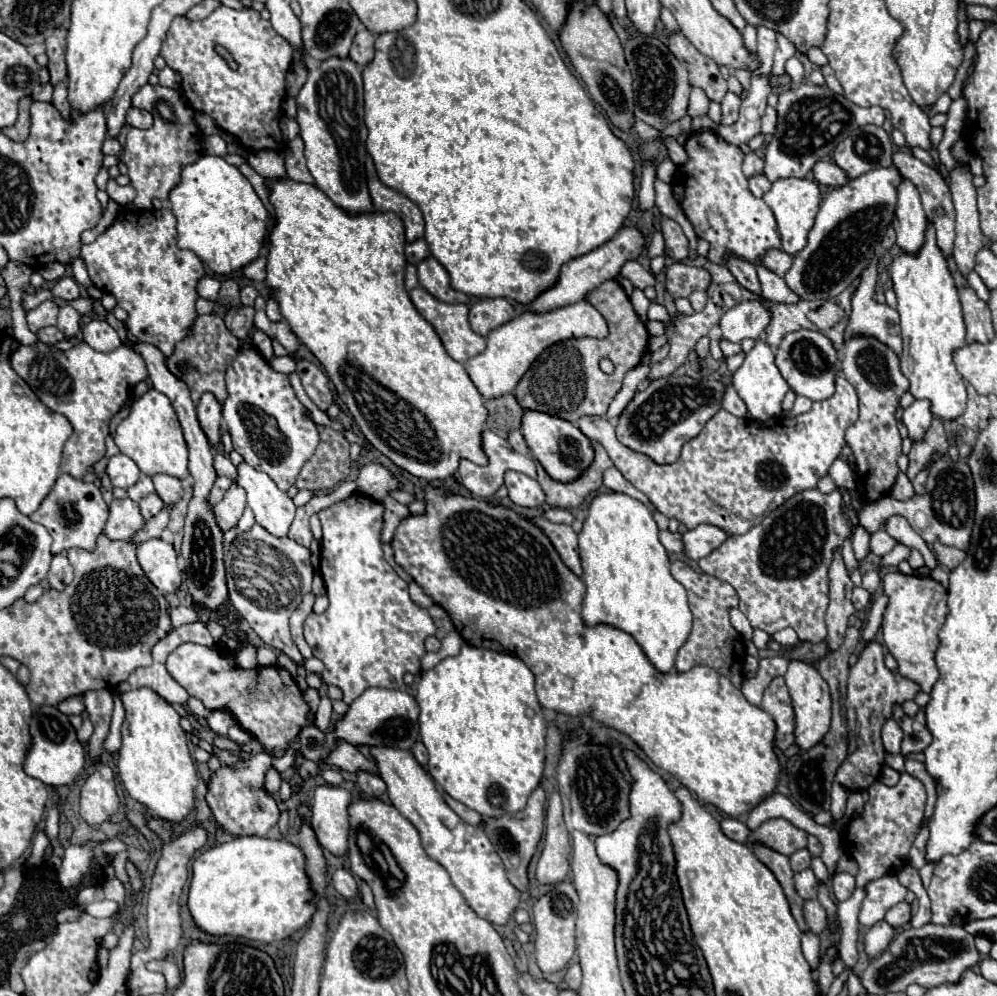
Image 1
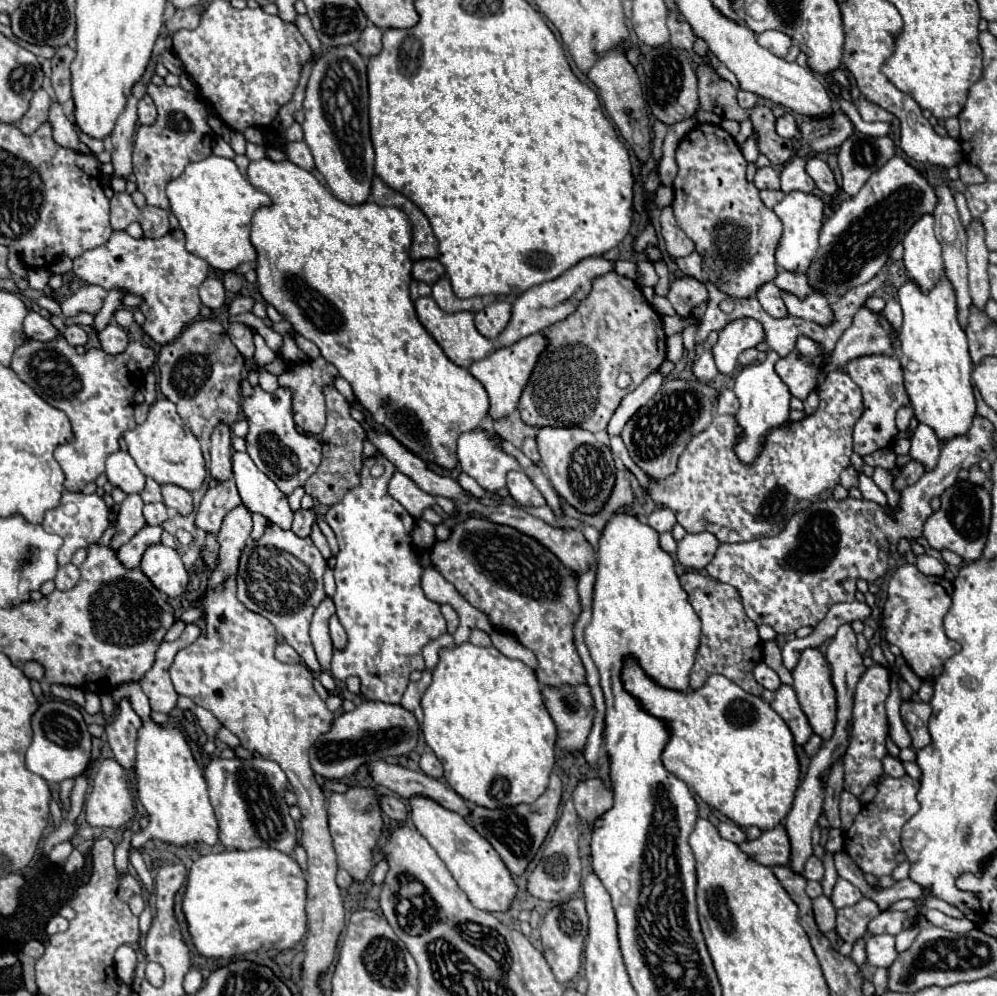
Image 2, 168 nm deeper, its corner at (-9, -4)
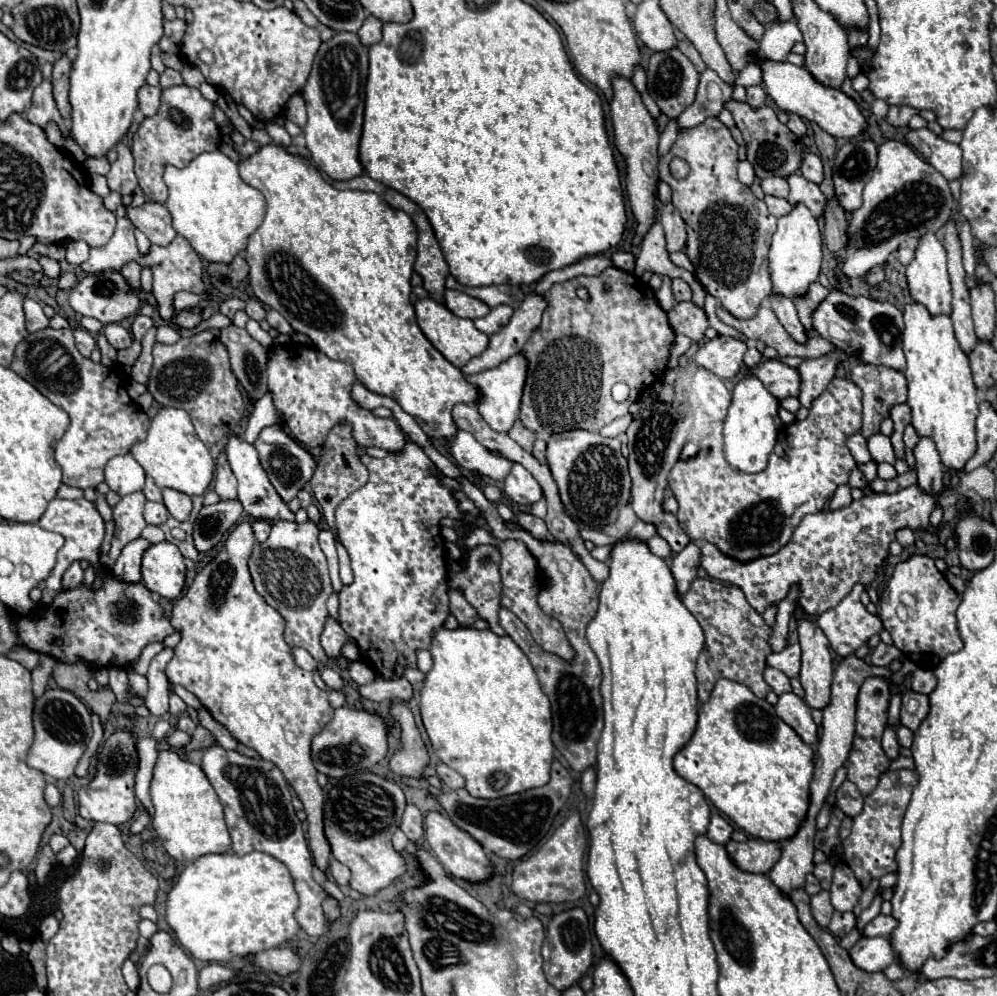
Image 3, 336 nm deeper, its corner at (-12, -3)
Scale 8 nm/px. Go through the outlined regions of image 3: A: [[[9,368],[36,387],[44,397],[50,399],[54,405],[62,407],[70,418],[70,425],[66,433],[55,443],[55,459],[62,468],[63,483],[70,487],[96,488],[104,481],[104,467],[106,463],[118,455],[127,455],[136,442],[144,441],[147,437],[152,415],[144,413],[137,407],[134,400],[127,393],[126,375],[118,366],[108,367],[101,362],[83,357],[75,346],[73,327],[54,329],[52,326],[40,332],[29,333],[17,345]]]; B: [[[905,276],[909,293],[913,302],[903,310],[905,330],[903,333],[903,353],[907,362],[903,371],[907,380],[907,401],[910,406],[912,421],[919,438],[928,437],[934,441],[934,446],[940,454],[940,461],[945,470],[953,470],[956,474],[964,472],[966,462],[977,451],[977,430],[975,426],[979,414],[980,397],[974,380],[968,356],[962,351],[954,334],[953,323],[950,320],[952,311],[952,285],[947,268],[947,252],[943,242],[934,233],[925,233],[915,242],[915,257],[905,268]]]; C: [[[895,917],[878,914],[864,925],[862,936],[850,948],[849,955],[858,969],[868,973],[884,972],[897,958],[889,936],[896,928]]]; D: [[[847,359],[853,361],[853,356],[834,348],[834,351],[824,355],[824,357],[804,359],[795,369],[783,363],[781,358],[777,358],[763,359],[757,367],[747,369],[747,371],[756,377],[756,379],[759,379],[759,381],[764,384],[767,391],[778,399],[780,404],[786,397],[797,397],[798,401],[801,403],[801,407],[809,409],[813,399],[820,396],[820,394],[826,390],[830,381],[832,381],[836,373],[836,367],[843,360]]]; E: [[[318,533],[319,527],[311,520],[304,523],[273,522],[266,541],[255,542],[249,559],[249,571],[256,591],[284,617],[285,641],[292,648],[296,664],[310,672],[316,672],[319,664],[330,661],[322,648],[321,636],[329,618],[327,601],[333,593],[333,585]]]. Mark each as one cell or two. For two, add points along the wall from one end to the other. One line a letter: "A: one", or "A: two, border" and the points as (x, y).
A: one
B: two, border (913, 302), (919, 302), (933, 315), (945, 314), (948, 316)
C: two, border (862, 936), (879, 935), (888, 938)
D: two, border (796, 368), (795, 370), (799, 375), (799, 391), (797, 396)
E: two, border (292, 648), (304, 648), (319, 663)

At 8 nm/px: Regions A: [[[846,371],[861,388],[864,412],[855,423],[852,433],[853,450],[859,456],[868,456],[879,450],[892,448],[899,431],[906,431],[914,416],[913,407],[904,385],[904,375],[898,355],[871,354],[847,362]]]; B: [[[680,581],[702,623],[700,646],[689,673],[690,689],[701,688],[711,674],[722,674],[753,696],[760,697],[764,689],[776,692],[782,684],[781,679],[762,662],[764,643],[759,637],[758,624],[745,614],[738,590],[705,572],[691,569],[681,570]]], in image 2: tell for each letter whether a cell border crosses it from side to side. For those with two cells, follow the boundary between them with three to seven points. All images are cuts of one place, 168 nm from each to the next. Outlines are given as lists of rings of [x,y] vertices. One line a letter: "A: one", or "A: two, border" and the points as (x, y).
A: two, border (910, 405), (904, 405), (895, 415), (895, 424), (900, 430)
B: two, border (761, 662), (752, 670), (752, 674), (764, 688)

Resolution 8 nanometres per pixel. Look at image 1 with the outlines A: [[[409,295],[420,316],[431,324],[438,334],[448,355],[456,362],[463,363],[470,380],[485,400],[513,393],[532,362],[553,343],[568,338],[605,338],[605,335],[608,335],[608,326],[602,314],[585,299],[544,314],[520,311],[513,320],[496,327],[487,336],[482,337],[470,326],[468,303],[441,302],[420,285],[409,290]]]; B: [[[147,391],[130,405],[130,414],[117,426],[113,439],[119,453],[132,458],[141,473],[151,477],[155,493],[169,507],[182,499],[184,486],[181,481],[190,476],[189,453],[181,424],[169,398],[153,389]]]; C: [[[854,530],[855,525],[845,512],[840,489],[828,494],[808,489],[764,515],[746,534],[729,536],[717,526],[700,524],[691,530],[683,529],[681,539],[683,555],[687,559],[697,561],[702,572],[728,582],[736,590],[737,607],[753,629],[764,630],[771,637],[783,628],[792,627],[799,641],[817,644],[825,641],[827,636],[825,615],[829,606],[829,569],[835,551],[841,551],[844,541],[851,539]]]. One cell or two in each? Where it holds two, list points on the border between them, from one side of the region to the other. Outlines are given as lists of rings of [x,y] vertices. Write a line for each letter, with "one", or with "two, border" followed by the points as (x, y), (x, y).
A: two, border (485, 336), (485, 348), (463, 363)
B: two, border (150, 476), (155, 473), (167, 473), (177, 477), (180, 481)
C: two, border (728, 534), (724, 541), (697, 561)

